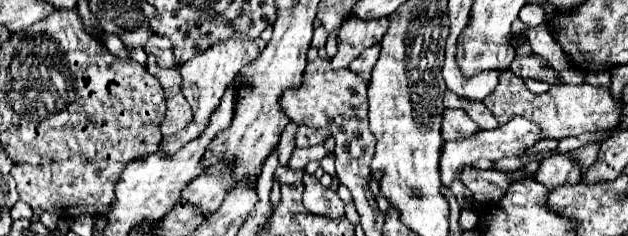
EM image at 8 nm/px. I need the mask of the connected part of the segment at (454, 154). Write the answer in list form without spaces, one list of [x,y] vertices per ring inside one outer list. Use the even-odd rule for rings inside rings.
[[[514,116],[512,120],[508,120],[508,124],[494,128],[494,130],[480,130],[470,138],[462,138],[462,140],[454,140],[454,142],[446,142],[442,146],[442,156],[440,156],[440,174],[442,174],[442,184],[446,188],[450,188],[460,204],[460,208],[468,208],[472,202],[472,194],[470,192],[462,192],[462,182],[460,182],[460,172],[464,166],[476,162],[481,158],[492,160],[500,160],[504,156],[522,156],[524,152],[528,152],[536,142],[540,140],[540,128],[536,128],[536,124],[532,124],[530,120],[526,120],[524,116]]]

